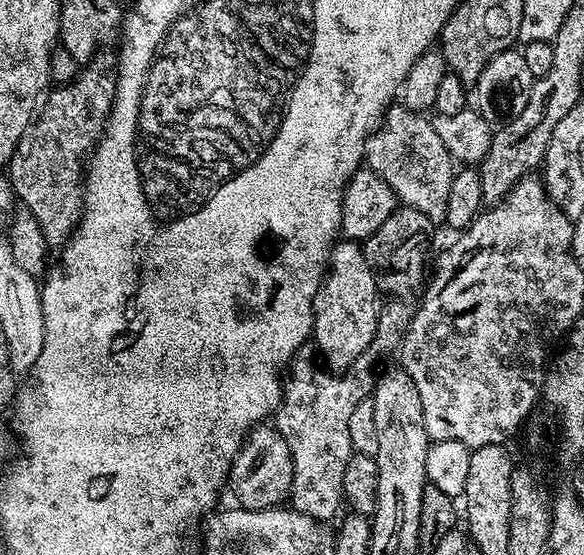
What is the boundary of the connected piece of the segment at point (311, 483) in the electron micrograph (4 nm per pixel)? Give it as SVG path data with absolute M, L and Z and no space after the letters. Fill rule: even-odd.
M387 300L380 305L379 319L377 320L377 332L373 336L373 344L364 352L350 372L343 372L336 376L326 368L318 370L311 358L299 356L290 363L282 383L283 398L279 402L279 408L273 415L275 429L285 436L285 444L289 444L289 452L293 456L293 484L289 495L290 509L301 512L310 518L316 518L319 522L327 524L331 517L338 512L339 506L344 505L343 485L345 484L345 464L349 464L352 456L351 441L349 440L349 420L353 408L361 404L361 400L368 397L374 391L376 371L371 371L378 364L379 358L391 354L400 349L403 337L411 323L413 313L412 303L407 300Z

